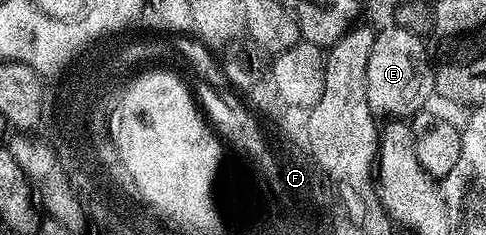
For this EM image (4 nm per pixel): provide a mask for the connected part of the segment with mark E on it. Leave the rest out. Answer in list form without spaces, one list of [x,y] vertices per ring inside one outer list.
[[[390,27],[382,33],[380,30],[374,36],[365,67],[365,99],[374,114],[385,119],[412,118],[426,108],[425,100],[434,93],[433,67],[426,42],[406,29]]]

